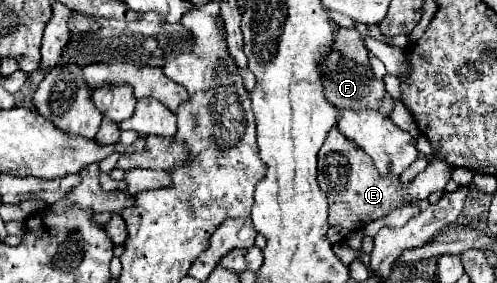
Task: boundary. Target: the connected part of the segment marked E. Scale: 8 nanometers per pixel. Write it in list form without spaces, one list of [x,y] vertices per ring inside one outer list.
[[[336,127],[330,129],[320,153],[318,153],[318,185],[326,193],[328,199],[328,241],[332,245],[344,243],[352,231],[362,231],[370,221],[380,219],[394,211],[396,207],[404,205],[406,201],[420,201],[428,199],[436,191],[444,191],[446,183],[450,181],[452,167],[440,159],[432,157],[428,167],[418,173],[406,189],[402,189],[402,181],[396,175],[380,175],[370,161],[370,155],[366,155],[360,147],[356,147],[350,139],[346,139]]]

